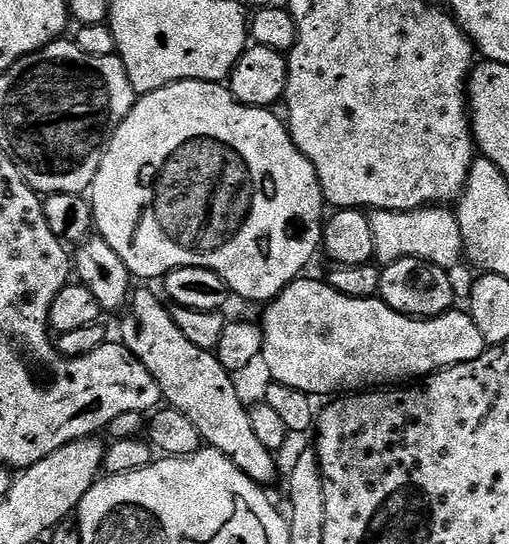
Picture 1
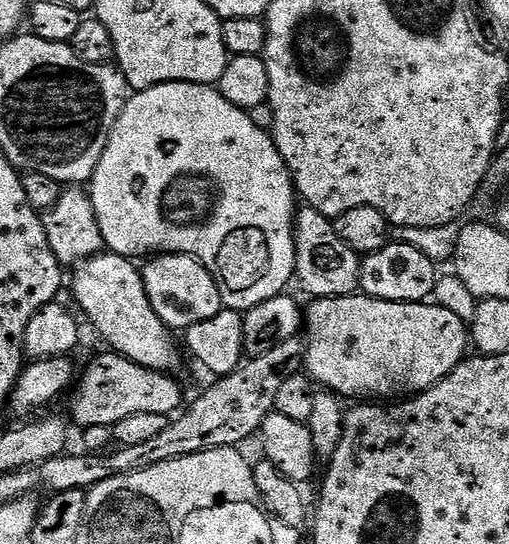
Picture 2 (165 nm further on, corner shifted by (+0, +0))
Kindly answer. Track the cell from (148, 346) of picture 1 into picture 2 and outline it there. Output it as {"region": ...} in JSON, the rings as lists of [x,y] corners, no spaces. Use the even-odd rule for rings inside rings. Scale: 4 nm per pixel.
{"region":[[[107,250],[89,260],[79,261],[74,268],[76,273],[72,276],[75,307],[84,311],[83,319],[92,323],[93,330],[108,343],[111,351],[133,360],[143,368],[176,374],[180,368],[181,345],[178,340],[176,345],[172,337],[175,336],[173,329],[167,328],[162,318],[154,314],[154,306],[150,306],[150,298],[146,294],[144,273],[132,264],[135,263],[129,257]]]}

